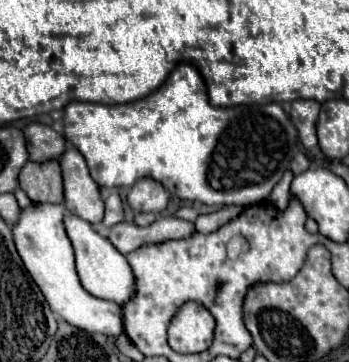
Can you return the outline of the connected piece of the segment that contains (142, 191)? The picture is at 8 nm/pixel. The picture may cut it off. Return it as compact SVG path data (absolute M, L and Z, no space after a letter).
M140 179L128 193L128 205L136 213L160 213L168 205L168 191L154 179Z

